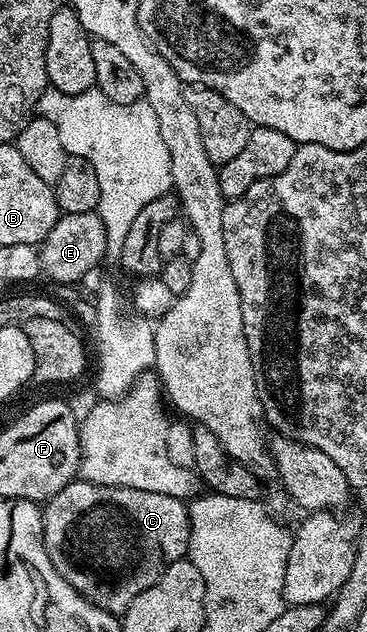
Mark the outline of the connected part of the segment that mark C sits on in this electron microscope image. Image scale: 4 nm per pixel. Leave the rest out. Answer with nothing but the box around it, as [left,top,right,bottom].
[41,480,189,615]

